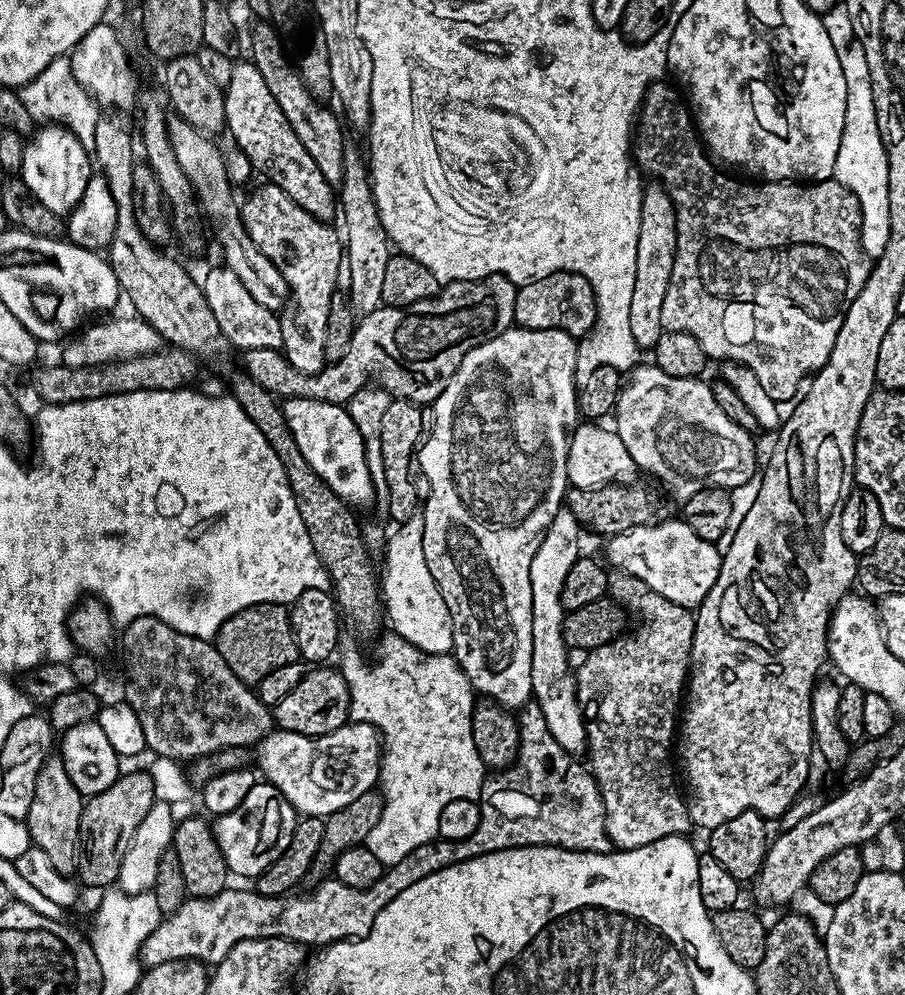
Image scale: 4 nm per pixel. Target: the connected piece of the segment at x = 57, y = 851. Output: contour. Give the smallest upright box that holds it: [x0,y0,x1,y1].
[28,755,86,876]

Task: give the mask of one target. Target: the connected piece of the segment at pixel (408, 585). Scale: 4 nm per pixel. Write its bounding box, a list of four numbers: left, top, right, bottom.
[382,514,454,656]

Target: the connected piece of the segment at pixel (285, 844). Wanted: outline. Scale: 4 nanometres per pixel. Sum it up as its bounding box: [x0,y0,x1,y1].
[214,783,297,878]

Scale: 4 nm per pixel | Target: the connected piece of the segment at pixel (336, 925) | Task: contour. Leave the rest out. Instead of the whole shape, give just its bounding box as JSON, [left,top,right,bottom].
[138,702,610,969]

